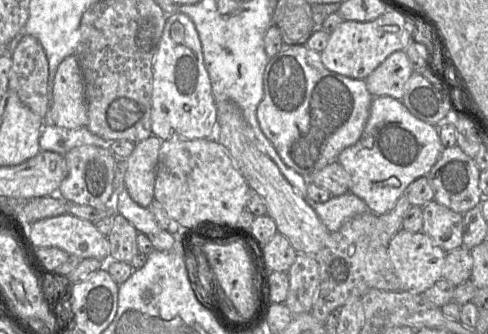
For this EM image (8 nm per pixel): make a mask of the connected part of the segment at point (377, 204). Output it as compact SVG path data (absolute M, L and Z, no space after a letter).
M389 96L374 97L369 118L359 140L345 148L337 157L351 179L349 192L362 199L369 212L383 215L396 204L405 189L417 178L427 176L440 157L444 147L440 141L438 127L414 117L400 100Z

